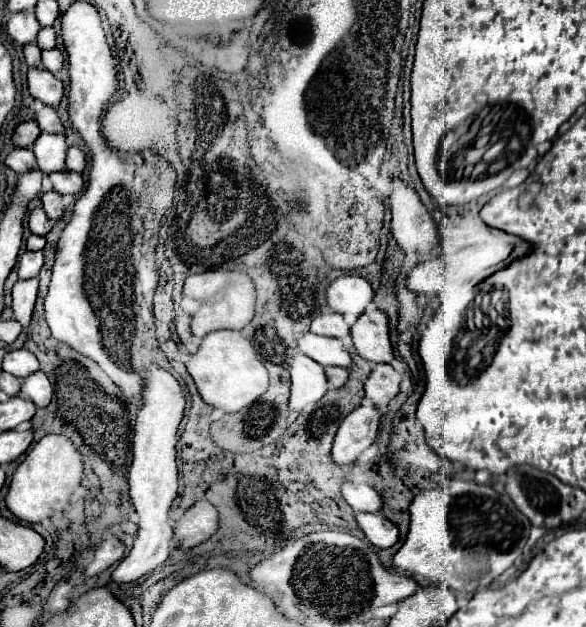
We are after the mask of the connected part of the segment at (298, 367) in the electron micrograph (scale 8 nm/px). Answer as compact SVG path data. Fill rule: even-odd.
M296 354L290 362L290 410L300 412L306 404L318 402L326 394L324 368L304 354Z

